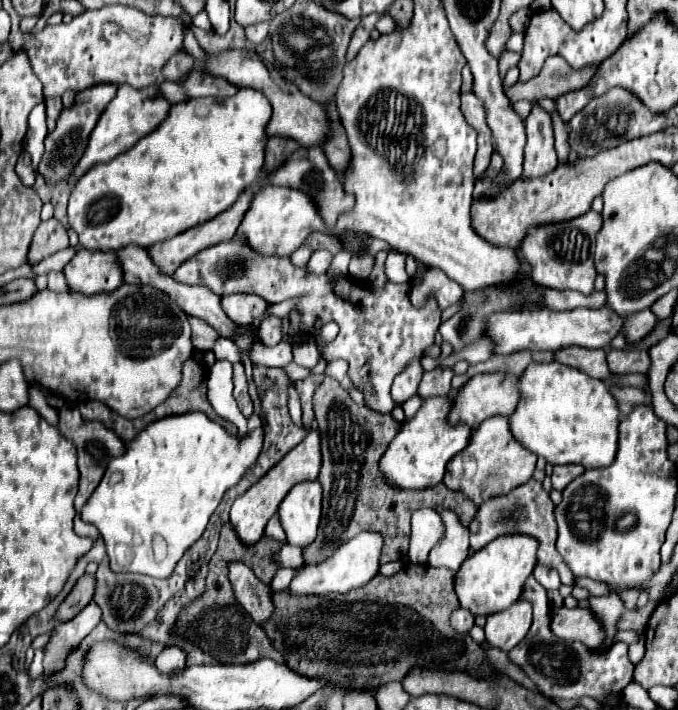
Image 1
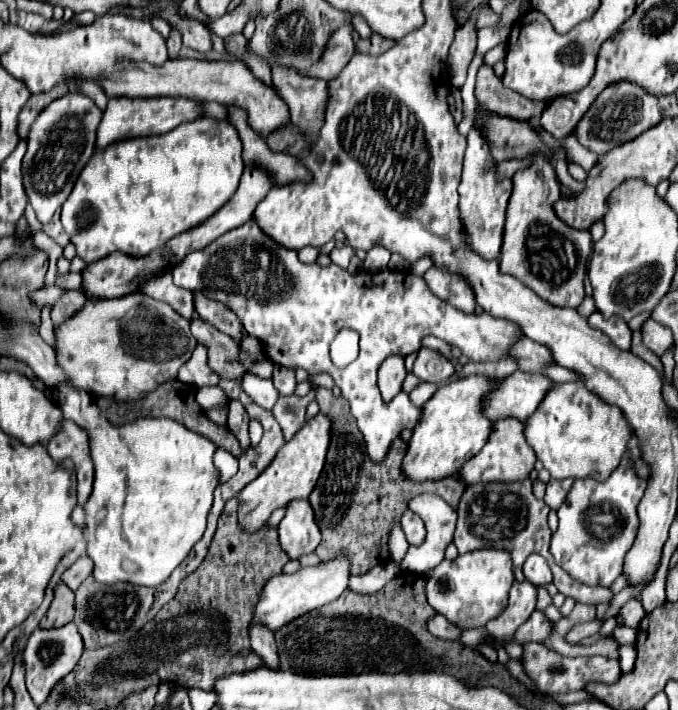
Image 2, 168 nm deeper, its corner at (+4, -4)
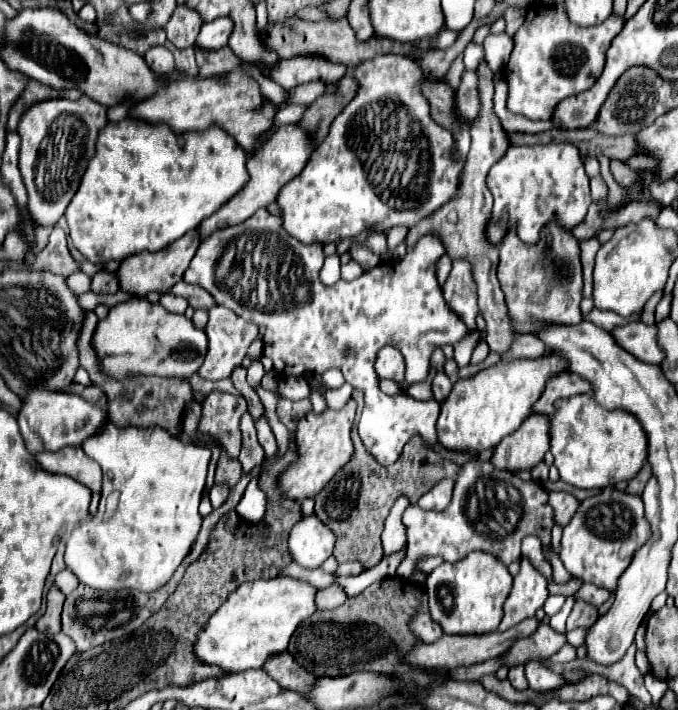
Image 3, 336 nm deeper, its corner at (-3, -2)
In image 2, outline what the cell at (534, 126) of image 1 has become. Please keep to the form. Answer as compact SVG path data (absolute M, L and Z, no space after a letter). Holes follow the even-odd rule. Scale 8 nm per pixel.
M542 156L530 160L532 164L526 170L520 170L512 180L514 190L506 212L500 272L518 278L548 304L578 308L584 300L584 268L592 250L592 236L590 232L570 228L556 216L554 204L560 199L556 170Z

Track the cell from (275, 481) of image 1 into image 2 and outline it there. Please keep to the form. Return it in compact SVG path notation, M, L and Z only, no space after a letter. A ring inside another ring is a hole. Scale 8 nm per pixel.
M324 414L314 416L312 420L308 420L298 434L294 434L292 440L288 440L278 456L264 468L264 472L254 478L242 492L240 492L240 526L246 528L248 532L256 532L258 528L262 528L270 514L276 508L286 506L288 502L296 500L296 498L308 498L310 492L314 490L314 484L324 468L324 460L326 460L326 452L328 452L328 444L330 444L330 426L332 420Z

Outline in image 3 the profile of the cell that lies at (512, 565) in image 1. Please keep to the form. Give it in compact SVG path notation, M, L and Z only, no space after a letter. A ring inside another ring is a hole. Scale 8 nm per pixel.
M471 552L455 564L443 562L427 574L425 580L431 616L435 622L445 626L447 634L487 634L497 630L511 586L511 572L497 556L489 552Z

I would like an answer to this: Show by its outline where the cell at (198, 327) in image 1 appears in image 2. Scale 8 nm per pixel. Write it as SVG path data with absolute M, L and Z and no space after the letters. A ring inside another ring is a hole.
M200 318L192 320L192 336L208 348L208 364L220 378L234 380L238 384L242 382L246 368L238 358L240 344L236 340L218 332L212 324L206 324L206 320Z

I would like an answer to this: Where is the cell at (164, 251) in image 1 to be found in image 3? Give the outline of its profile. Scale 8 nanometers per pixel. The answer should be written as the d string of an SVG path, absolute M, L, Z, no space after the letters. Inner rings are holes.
M295 124L289 126L281 126L267 142L263 142L259 146L259 150L255 150L249 160L247 160L247 170L249 170L249 182L245 184L245 188L241 192L237 192L229 202L225 202L225 206L221 206L221 210L217 210L217 214L213 214L211 218L205 218L205 222L201 222L201 226L197 228L201 234L201 240L209 238L213 232L227 228L227 226L237 226L241 222L245 222L253 212L257 212L259 208L269 206L271 202L275 202L279 190L291 180L295 178L303 166L307 164L311 152L313 152L315 144L313 140Z

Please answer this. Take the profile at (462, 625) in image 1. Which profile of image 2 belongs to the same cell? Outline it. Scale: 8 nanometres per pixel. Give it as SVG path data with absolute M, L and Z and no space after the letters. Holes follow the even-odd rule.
M436 614L430 622L428 622L428 630L432 636L442 638L442 640L456 640L460 634L460 628L456 628L454 624L450 624L442 614Z

